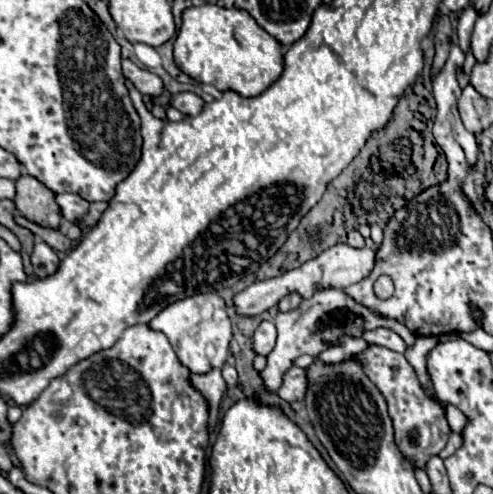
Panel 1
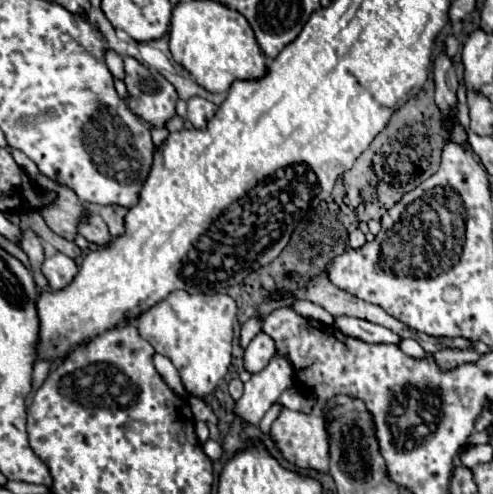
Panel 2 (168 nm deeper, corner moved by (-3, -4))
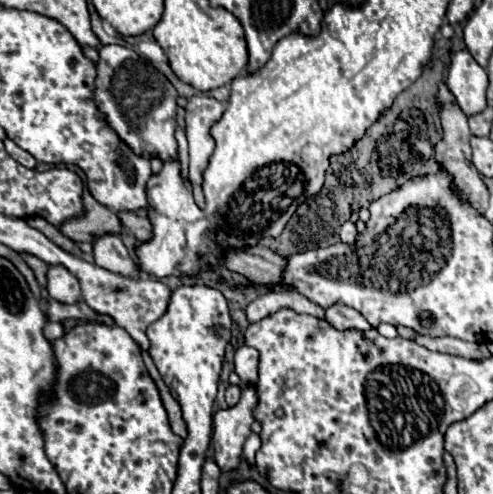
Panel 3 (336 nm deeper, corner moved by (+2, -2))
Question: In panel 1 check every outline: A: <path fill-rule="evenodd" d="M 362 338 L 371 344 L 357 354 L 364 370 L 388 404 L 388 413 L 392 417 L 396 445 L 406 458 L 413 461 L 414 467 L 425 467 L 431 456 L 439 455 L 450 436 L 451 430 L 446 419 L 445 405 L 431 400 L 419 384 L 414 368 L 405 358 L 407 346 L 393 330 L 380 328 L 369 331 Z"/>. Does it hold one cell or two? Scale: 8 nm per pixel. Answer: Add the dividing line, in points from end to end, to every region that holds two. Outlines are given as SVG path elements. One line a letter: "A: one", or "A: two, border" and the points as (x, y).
A: two, border (371, 345), (381, 345), (403, 354)

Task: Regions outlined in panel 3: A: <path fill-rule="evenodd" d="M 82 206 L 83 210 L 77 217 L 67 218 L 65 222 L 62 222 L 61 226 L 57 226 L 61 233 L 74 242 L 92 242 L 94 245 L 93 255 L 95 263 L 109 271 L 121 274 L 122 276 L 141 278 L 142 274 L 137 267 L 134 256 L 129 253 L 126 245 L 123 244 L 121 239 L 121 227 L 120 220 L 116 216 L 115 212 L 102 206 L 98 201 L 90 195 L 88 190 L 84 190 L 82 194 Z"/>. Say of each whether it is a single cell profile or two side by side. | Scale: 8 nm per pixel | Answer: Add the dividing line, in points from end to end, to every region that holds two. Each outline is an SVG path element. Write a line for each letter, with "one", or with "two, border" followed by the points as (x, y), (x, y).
A: two, border (119, 234), (102, 233), (92, 242)

